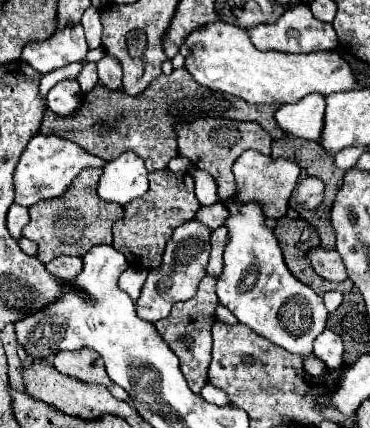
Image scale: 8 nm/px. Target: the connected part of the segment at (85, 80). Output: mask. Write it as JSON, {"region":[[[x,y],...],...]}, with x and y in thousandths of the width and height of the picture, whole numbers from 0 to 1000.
{"region":[[[232,147],[232,152],[227,152],[227,161],[222,161],[216,175],[211,175],[211,194],[216,194],[216,208],[222,208],[227,217],[238,217],[238,213],[254,208],[254,199],[265,194],[259,147]]]}

